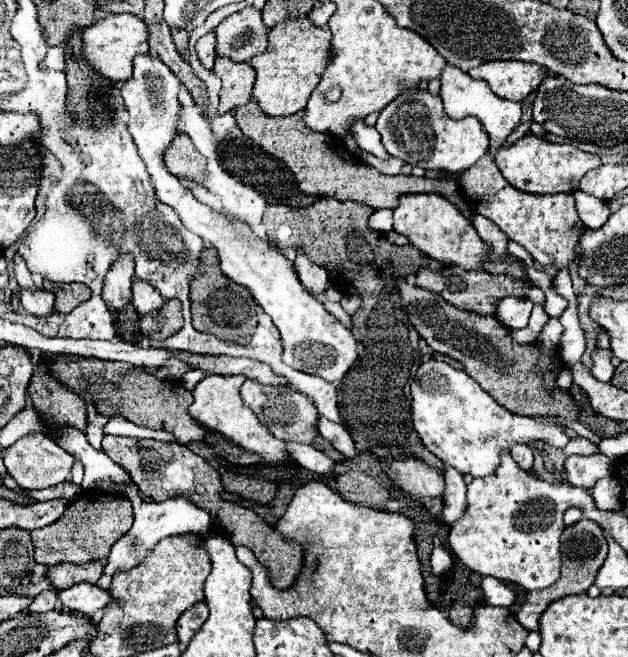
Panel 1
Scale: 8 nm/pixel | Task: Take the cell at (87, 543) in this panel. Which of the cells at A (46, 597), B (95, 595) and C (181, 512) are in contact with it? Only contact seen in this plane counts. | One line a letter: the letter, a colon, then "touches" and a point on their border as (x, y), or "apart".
A: apart
B: apart
C: touches (132, 515)

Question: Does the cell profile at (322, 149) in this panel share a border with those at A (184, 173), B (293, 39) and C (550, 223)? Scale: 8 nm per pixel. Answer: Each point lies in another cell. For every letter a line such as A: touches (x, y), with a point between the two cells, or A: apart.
A: apart
B: touches (276, 115)
C: touches (464, 196)

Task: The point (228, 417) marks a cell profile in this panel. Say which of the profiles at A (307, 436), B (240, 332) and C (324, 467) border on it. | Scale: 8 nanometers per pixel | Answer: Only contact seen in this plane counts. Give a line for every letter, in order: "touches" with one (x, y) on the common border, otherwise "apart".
A: touches (257, 416)
B: apart
C: touches (288, 453)

